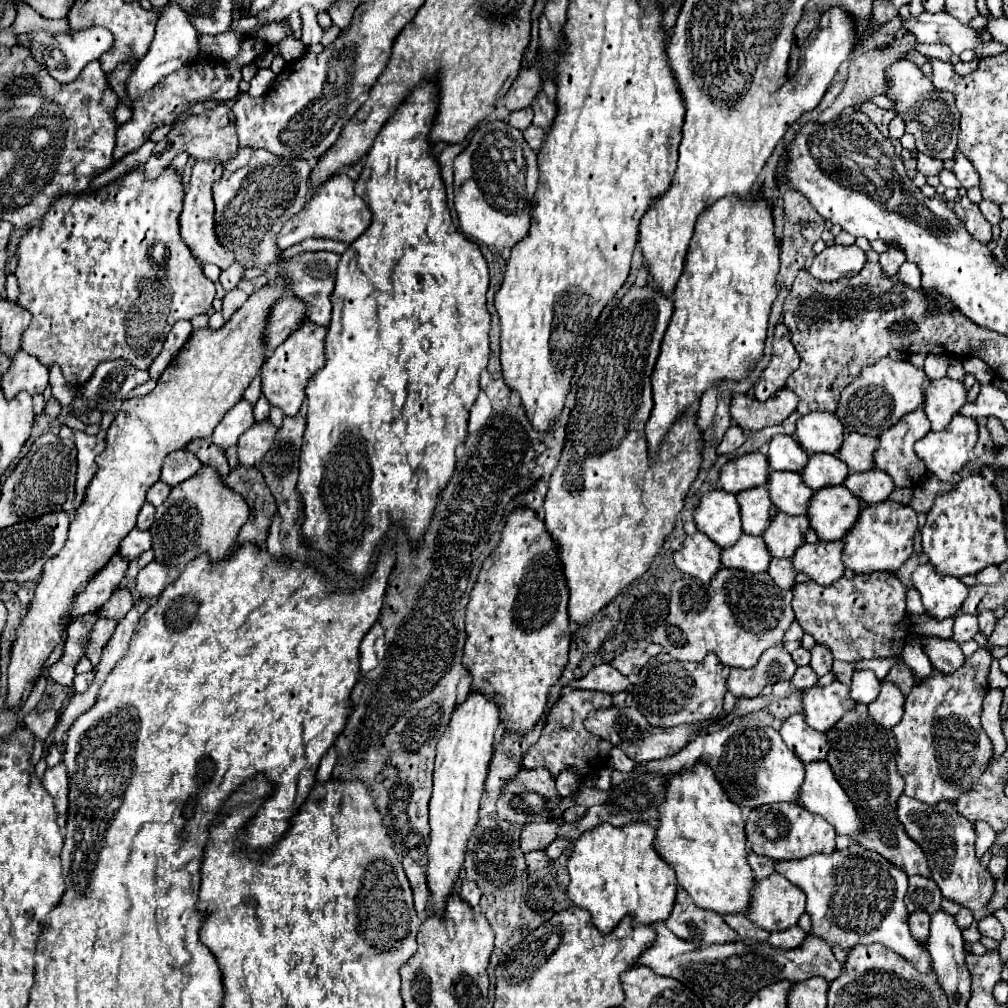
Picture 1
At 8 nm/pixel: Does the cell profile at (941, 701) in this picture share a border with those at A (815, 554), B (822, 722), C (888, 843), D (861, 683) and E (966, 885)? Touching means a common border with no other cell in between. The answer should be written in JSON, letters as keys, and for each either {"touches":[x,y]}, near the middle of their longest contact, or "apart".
{"A":"apart","B":"apart","C":{"touches":[895,761]},"D":"apart","E":{"touches":[927,803]}}

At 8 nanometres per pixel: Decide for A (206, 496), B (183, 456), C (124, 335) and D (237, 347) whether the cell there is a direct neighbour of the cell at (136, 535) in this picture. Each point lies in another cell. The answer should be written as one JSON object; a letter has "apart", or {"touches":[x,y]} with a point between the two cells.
{"A":{"touches":[150,538]},"B":"apart","C":"apart","D":{"touches":[123,537]}}

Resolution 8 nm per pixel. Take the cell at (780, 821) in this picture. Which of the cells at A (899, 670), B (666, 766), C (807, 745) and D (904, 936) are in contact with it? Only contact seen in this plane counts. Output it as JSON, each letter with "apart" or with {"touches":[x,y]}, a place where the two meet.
{"A":"apart","B":{"touches":[772,803]},"C":"apart","D":{"touches":[805,857]}}

